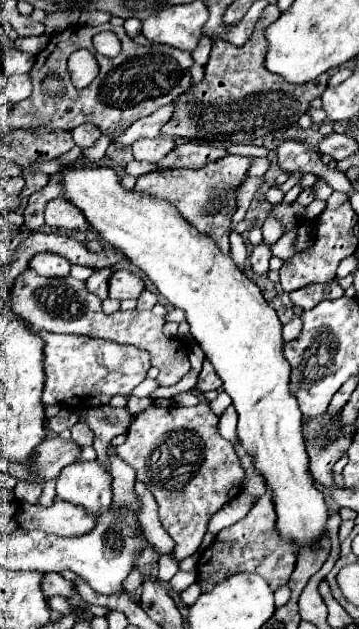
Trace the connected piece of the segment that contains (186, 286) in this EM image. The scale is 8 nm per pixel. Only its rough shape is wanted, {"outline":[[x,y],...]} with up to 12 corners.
{"outline":[[66,165],[64,197],[186,313],[296,549],[328,537],[282,323],[168,201]]}

